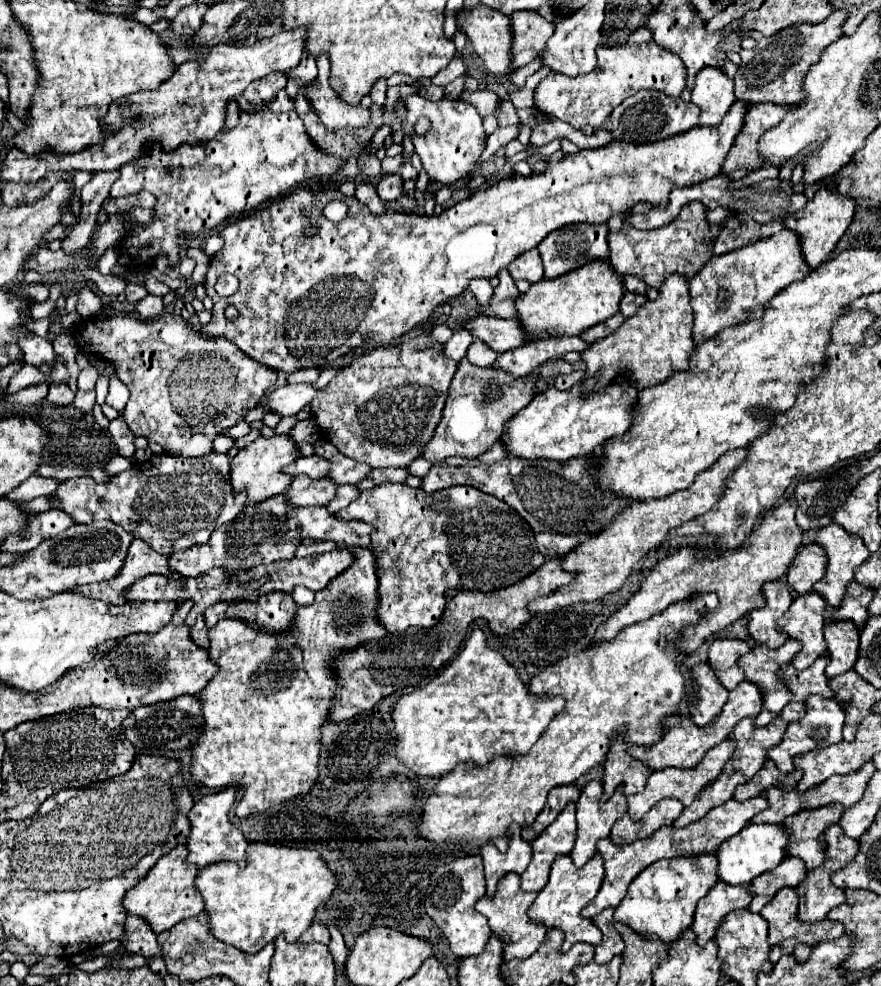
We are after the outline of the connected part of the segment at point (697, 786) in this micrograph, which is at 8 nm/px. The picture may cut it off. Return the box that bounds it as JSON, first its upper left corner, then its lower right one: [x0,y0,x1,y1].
[628,738,736,820]

